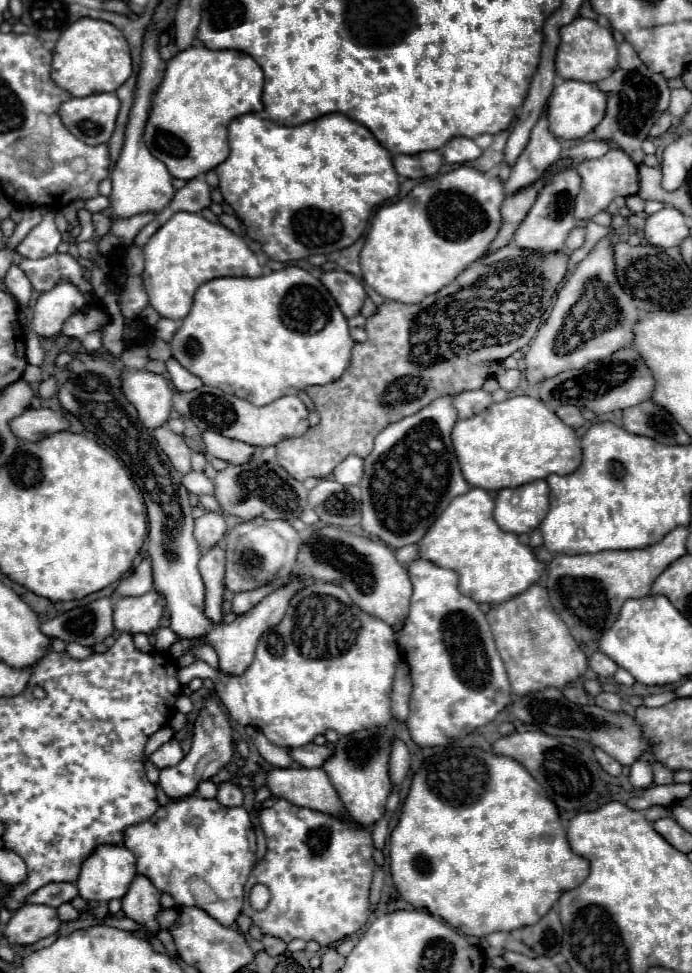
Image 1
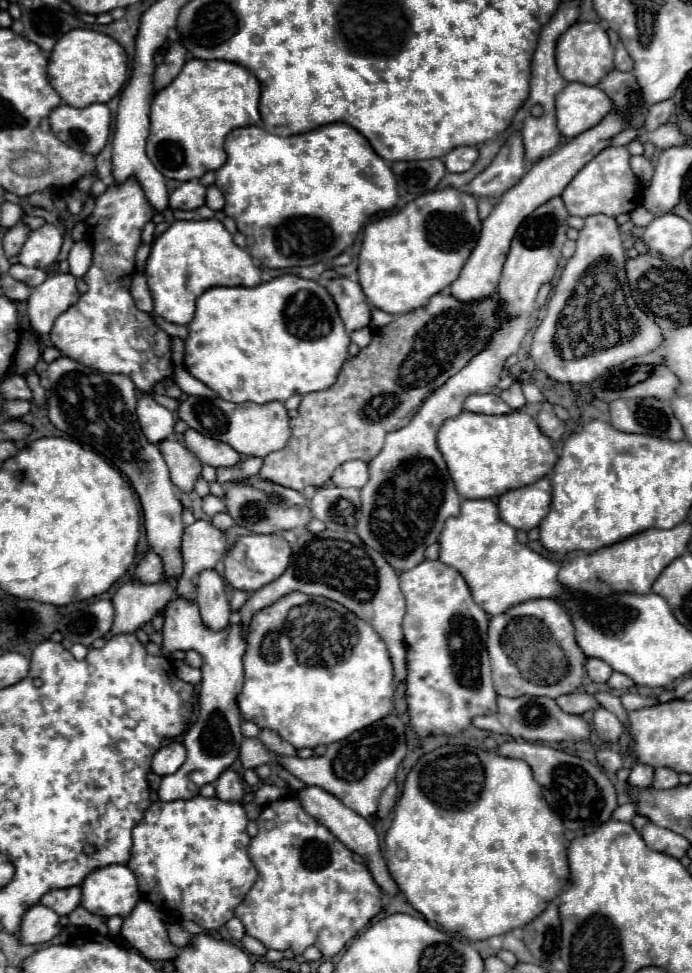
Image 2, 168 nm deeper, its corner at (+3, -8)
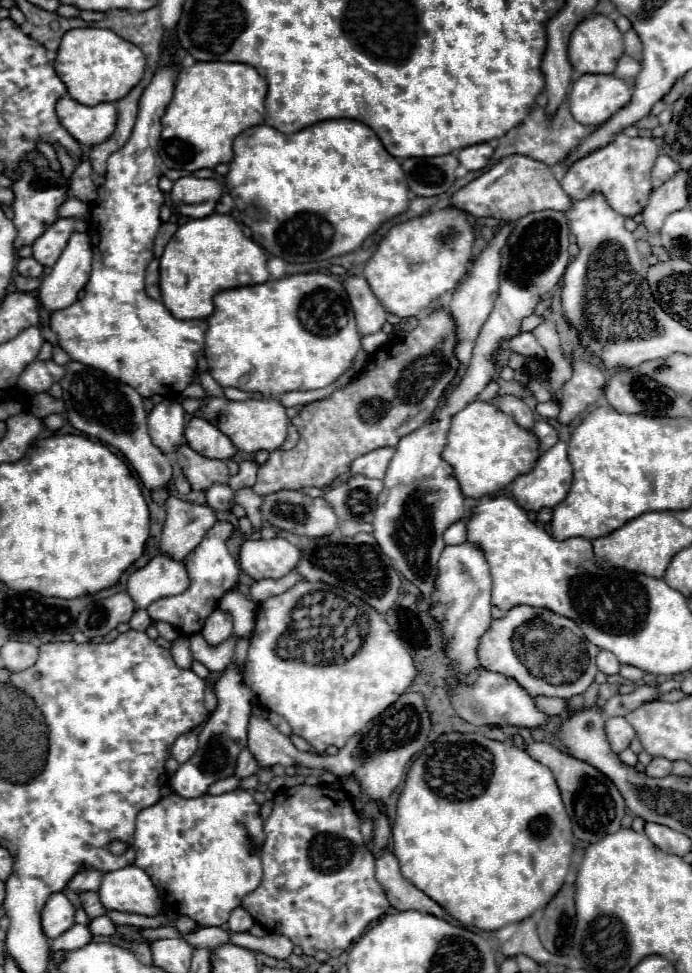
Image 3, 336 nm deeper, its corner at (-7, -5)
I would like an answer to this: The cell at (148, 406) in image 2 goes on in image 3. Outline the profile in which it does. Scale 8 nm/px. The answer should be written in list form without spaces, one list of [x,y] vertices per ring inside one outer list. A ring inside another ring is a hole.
[[[166,399],[158,403],[148,415],[148,433],[152,443],[166,455],[182,445],[184,437],[184,409],[178,401]]]

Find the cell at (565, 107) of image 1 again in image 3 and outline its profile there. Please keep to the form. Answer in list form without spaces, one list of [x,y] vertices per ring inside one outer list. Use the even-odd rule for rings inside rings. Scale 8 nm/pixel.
[[[580,75],[568,97],[570,113],[588,127],[604,125],[616,111],[630,103],[632,89],[614,75]]]

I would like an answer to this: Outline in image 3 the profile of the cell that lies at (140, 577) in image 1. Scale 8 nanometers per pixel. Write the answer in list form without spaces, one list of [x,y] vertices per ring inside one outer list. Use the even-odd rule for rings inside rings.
[[[168,493],[166,499],[166,525],[162,533],[162,551],[172,553],[176,559],[184,559],[202,541],[204,533],[216,523],[216,515],[210,507],[180,501]]]

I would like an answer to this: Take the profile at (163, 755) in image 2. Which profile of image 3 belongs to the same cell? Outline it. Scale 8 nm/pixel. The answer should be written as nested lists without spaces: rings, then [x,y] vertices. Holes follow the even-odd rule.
[[[188,731],[184,735],[180,735],[172,745],[172,757],[178,763],[186,763],[198,749],[198,735],[194,731]]]

